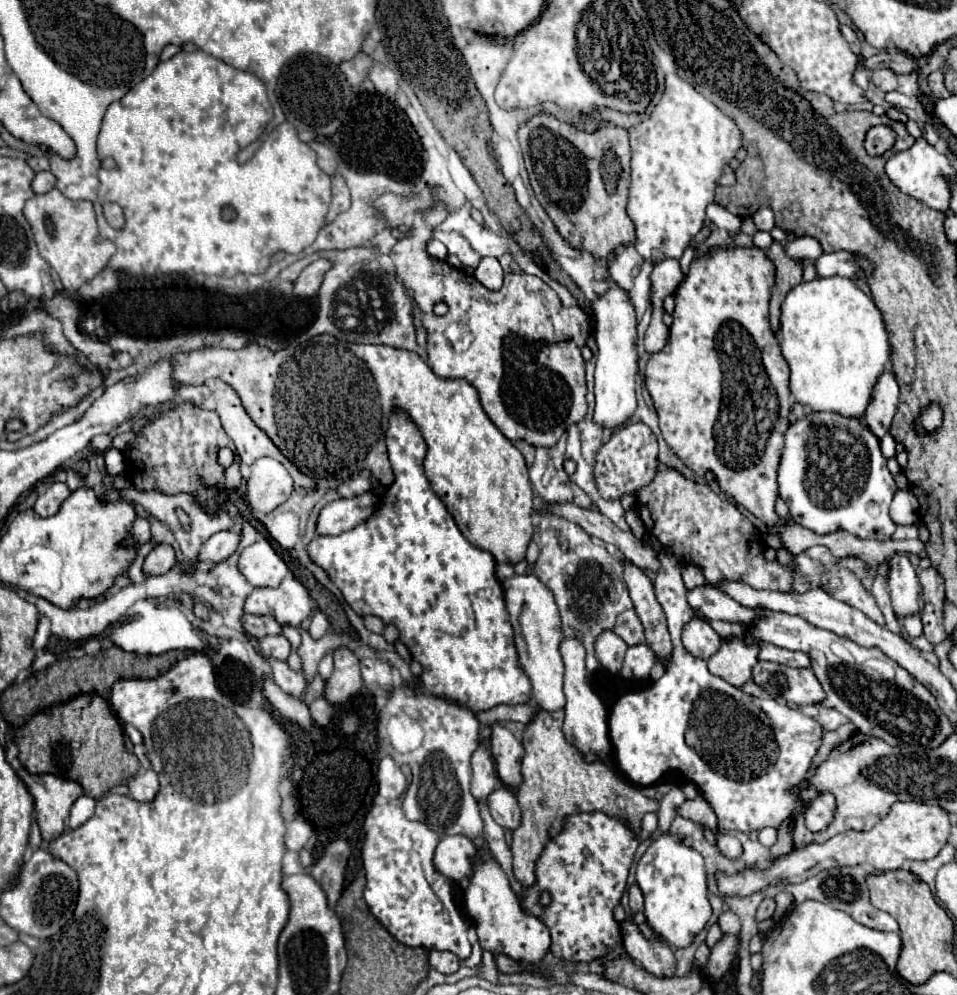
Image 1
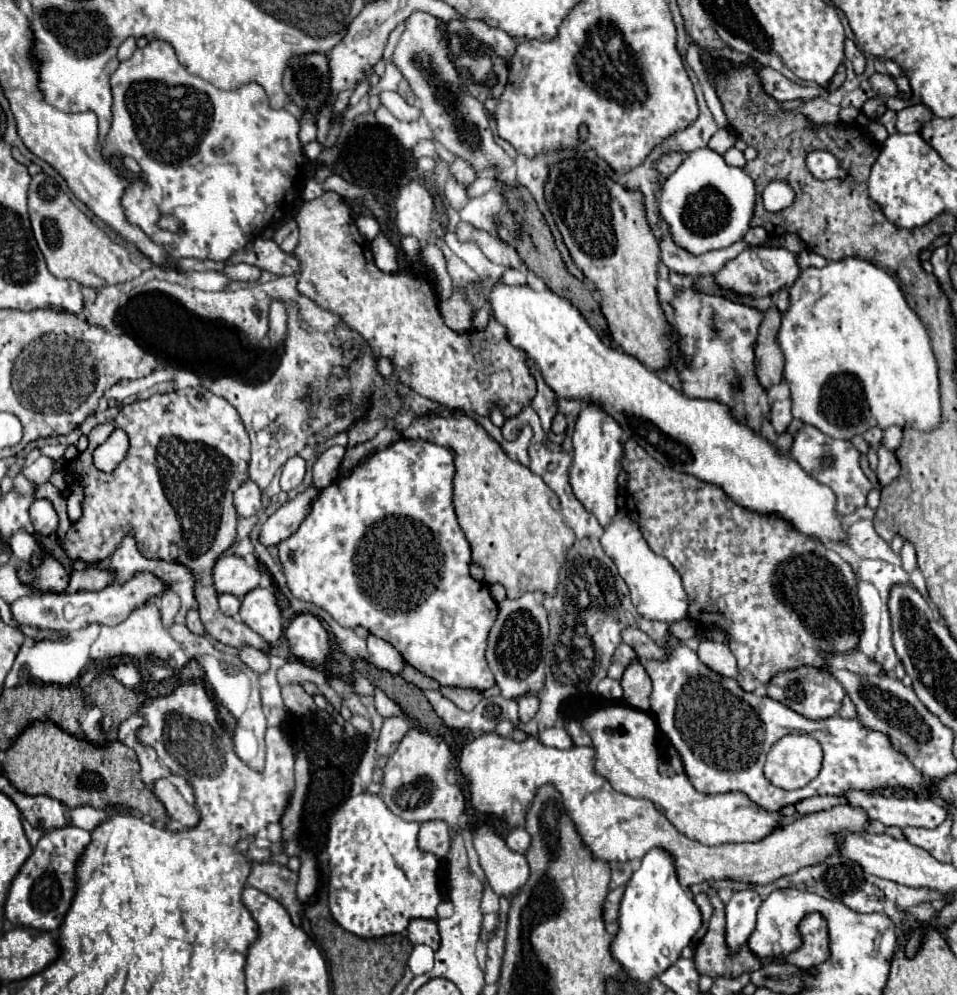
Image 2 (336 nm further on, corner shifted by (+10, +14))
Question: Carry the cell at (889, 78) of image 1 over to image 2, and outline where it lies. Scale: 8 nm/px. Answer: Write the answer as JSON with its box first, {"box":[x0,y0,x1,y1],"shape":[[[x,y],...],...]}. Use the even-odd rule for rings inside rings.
{"box":[869,74,899,96],"shape":[[[873,74],[871,78],[869,78],[869,82],[871,82],[871,88],[873,88],[873,92],[877,92],[879,96],[897,96],[899,94],[899,88],[897,88],[897,84],[895,84],[895,80],[889,76],[889,74]]]}

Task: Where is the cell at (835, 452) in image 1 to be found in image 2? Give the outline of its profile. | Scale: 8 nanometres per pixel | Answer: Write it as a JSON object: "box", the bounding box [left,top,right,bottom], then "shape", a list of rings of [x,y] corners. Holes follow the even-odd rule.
{"box":[789,426,873,514],"shape":[[[803,426],[797,432],[789,454],[793,454],[793,458],[797,458],[799,466],[807,474],[811,474],[813,478],[817,478],[821,484],[829,486],[837,494],[837,512],[839,514],[851,514],[855,508],[865,506],[865,498],[873,486],[867,480],[867,476],[863,474],[863,470],[859,468],[859,452],[849,440],[829,438],[815,426]]]}

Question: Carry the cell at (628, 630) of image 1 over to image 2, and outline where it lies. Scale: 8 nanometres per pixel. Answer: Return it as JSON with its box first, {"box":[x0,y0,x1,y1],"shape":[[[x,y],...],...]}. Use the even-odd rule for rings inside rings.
{"box":[623,628,665,660],"shape":[[[633,628],[625,630],[623,642],[629,644],[641,660],[665,660],[665,652],[639,628],[637,630],[633,630]]]}

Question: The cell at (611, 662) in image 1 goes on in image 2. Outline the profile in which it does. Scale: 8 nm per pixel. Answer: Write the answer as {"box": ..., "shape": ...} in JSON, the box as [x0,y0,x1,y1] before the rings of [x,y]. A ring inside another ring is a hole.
{"box":[609,644,637,680],"shape":[[[621,644],[617,648],[617,654],[613,656],[613,666],[609,668],[609,678],[615,678],[615,680],[621,680],[625,668],[631,664],[631,662],[637,662],[637,654],[631,646],[627,644]]]}

